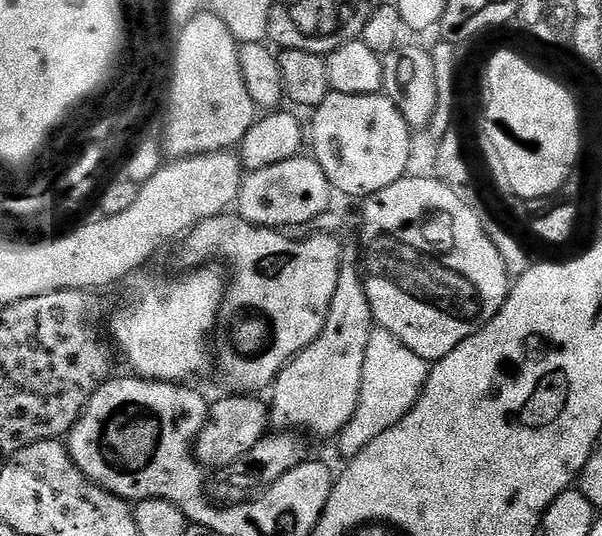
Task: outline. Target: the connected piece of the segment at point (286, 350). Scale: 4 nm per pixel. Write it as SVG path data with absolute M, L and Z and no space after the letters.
M225 213L214 217L210 221L202 221L187 235L183 236L182 244L184 248L180 251L180 259L185 263L185 268L196 269L201 265L211 264L212 259L225 259L232 266L232 279L230 275L230 286L227 288L223 304L218 316L218 332L220 331L220 375L224 378L224 383L228 386L227 390L232 393L260 393L260 390L271 388L275 383L278 373L292 360L302 349L309 347L322 333L322 325L328 316L330 301L334 297L334 291L338 289L338 279L340 277L340 243L328 233L313 233L306 239L289 239L287 234L271 227L259 226L247 218L239 219L236 213Z

